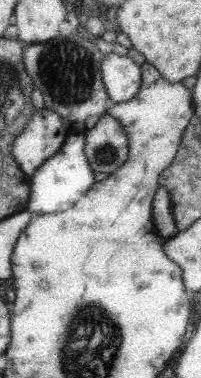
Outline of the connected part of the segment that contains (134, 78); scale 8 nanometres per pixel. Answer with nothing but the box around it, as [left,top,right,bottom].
[99,54,141,103]

